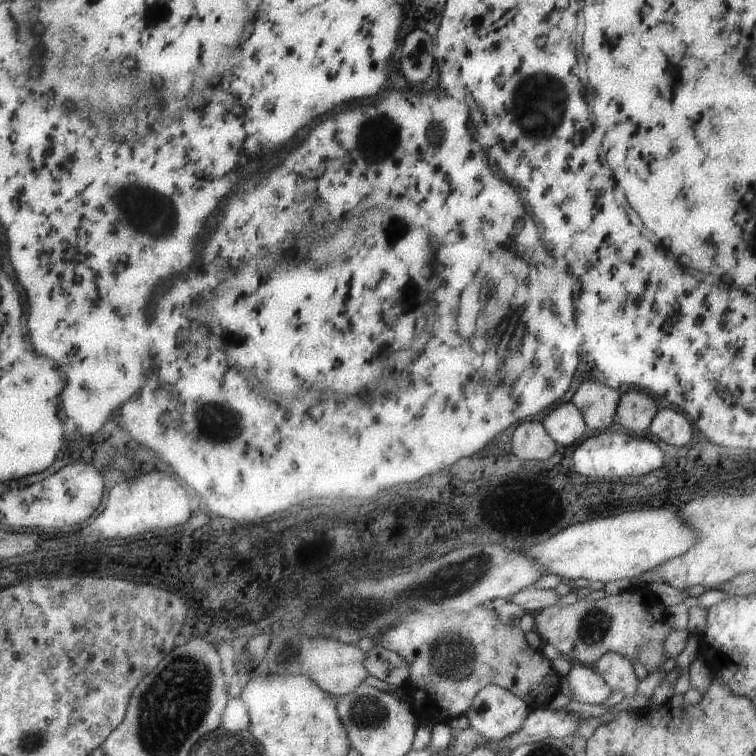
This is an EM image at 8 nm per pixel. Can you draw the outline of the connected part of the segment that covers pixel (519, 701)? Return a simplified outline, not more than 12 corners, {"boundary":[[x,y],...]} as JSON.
{"boundary":[[505,687],[484,688],[471,727],[506,740],[530,717],[530,704]]}

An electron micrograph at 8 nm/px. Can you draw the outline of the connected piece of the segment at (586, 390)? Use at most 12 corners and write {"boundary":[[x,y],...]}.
{"boundary":[[584,382],[571,401],[592,430],[616,423],[622,394]]}

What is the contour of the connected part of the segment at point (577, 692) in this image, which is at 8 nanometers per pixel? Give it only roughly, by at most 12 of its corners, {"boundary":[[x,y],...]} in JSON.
{"boundary":[[574,663],[566,677],[572,700],[601,704],[612,692],[590,666]]}

